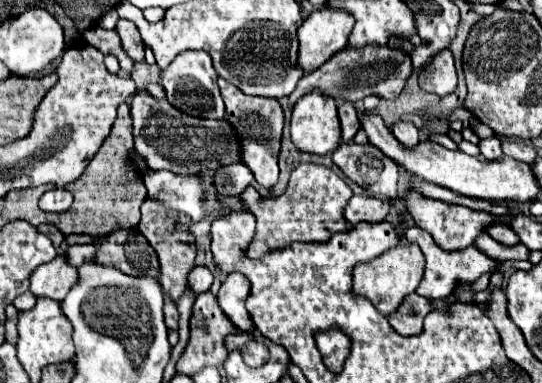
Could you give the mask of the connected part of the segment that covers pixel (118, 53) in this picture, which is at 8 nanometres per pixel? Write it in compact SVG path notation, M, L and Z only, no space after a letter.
M94 25L94 27L90 27L90 29L86 29L82 33L82 41L88 43L88 45L92 45L92 47L96 47L104 55L114 55L120 61L120 67L124 71L132 71L134 61L122 49L120 37L118 37L118 33L114 29L112 31L106 31L100 25Z

